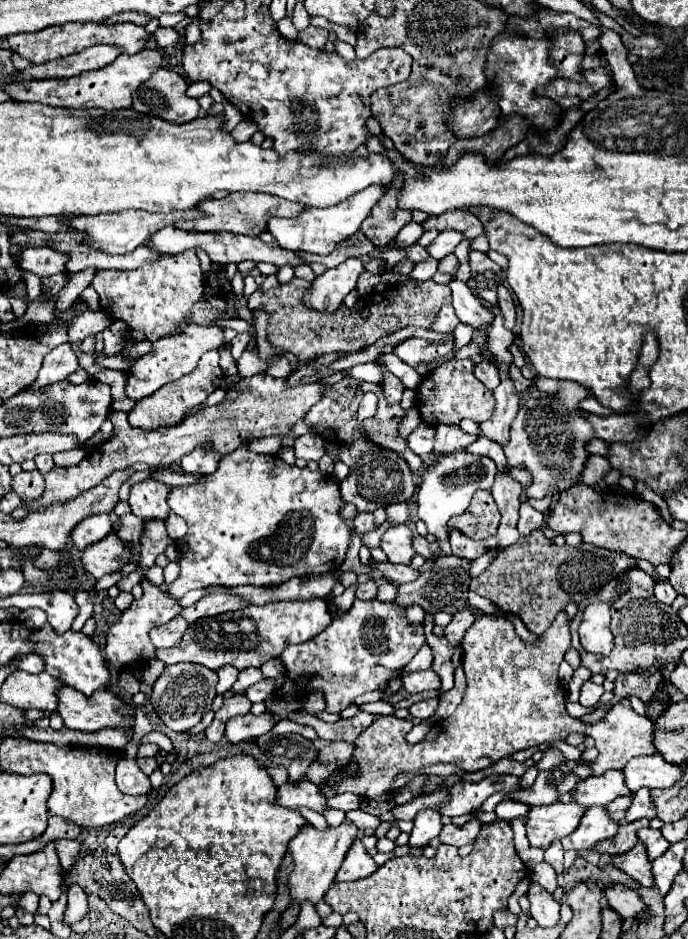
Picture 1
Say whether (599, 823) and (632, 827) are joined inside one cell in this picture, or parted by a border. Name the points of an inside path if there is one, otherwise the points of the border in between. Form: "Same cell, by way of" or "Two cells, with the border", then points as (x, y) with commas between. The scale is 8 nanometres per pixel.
Two cells, with the border (593, 849), (596, 847), (598, 842), (613, 838), (618, 833), (619, 823)

